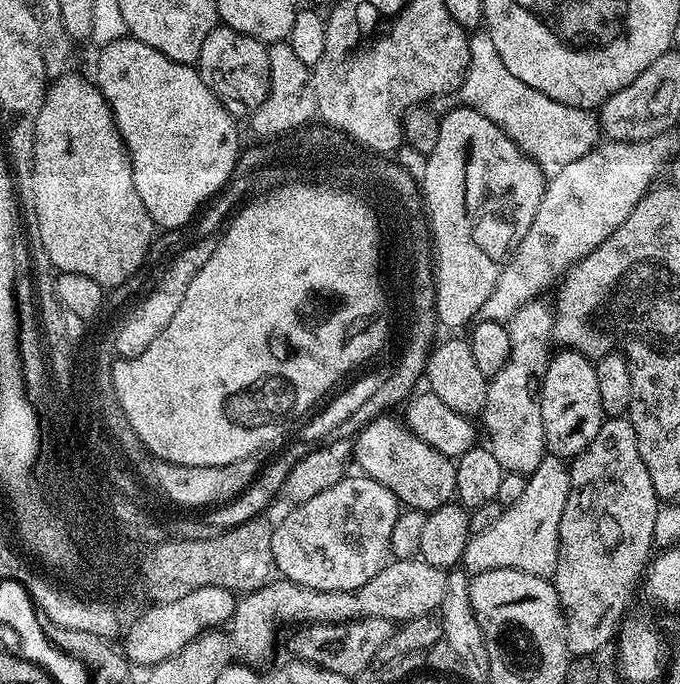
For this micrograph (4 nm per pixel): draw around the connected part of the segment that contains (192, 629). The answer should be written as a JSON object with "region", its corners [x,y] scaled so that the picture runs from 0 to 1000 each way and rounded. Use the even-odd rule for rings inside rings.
{"region":[[[306,857],[274,868],[274,874],[234,889],[234,893],[218,895],[206,906],[196,905],[179,930],[181,958],[200,974],[235,971],[268,952],[288,930],[334,914],[347,890],[347,879],[349,873],[331,860]]]}

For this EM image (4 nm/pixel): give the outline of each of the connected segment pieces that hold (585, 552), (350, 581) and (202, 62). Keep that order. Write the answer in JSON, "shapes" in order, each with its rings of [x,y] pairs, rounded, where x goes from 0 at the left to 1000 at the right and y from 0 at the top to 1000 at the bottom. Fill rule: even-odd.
{"shapes":[[[[921,611],[890,613],[874,646],[840,674],[835,692],[838,722],[832,728],[832,746],[826,746],[824,803],[812,849],[829,898],[837,958],[869,961],[904,928],[909,906],[891,901],[919,880],[932,848],[949,835],[956,813],[953,804],[960,803],[965,785],[962,763],[974,740],[962,705],[956,705],[956,687],[950,687],[950,675],[944,675],[932,623]]],[[[525,693],[518,708],[510,708],[501,705],[485,711],[485,716],[474,716],[468,728],[456,728],[456,734],[447,737],[447,766],[453,766],[453,772],[447,772],[447,784],[441,784],[441,778],[429,778],[429,766],[416,765],[418,772],[409,769],[412,778],[418,778],[412,789],[435,789],[435,795],[424,795],[418,807],[403,807],[406,833],[416,846],[449,854],[451,860],[469,865],[522,865],[572,823],[574,775],[585,753],[582,724],[568,711],[534,693]],[[506,724],[518,725],[518,731],[506,731]],[[522,749],[535,749],[529,766],[524,766],[518,756]]],[[[315,39],[303,50],[303,61],[297,61],[291,104],[303,126],[309,126],[316,140],[343,165],[369,167],[391,149],[397,132],[397,91],[393,69],[382,58],[343,41]]]]}

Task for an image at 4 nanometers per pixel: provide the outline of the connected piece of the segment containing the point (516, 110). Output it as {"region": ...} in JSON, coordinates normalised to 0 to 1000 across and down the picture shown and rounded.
{"region":[[[716,50],[696,51],[691,69],[694,85],[674,136],[675,151],[715,167],[721,178],[731,181],[793,243],[801,259],[810,260],[821,249],[838,243],[838,237],[850,237],[850,231],[884,209],[882,177],[866,159],[815,149],[815,143],[756,114],[756,108],[744,102],[744,91],[732,85],[732,73],[726,73],[726,61]]]}

